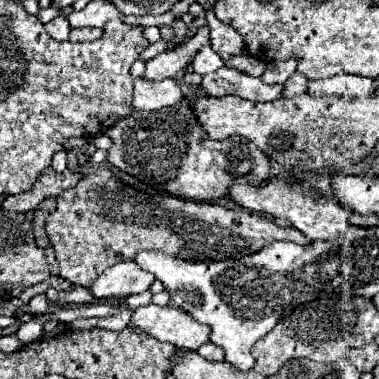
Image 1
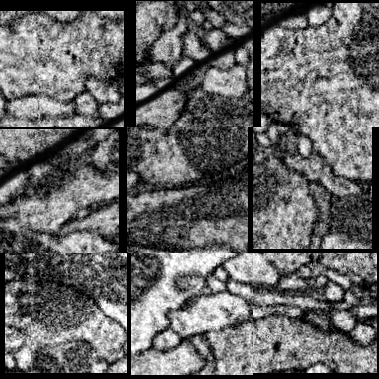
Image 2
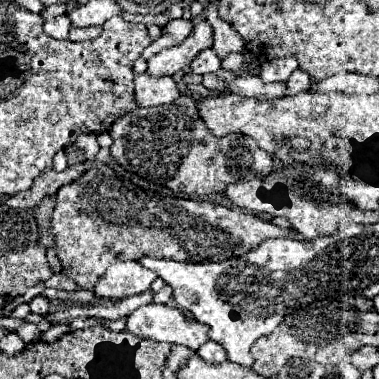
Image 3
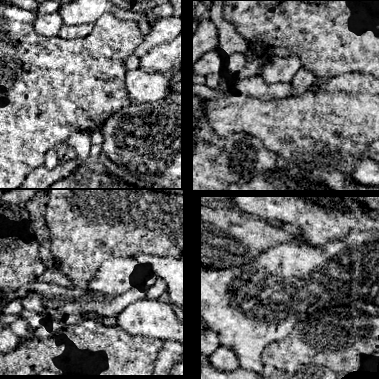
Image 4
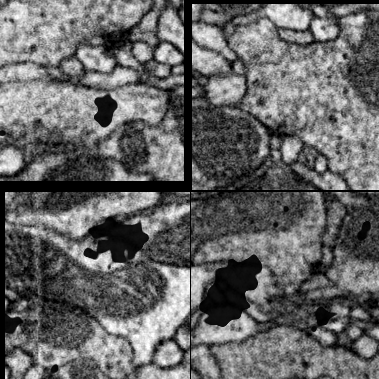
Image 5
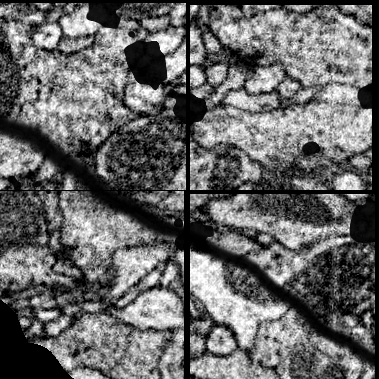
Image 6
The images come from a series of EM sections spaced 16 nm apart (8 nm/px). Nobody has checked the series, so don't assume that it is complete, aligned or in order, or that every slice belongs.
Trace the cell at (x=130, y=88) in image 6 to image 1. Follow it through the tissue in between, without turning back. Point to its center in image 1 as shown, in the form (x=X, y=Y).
(x=148, y=97)

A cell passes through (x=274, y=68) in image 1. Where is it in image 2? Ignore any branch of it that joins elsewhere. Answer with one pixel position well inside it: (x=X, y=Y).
(x=102, y=92)

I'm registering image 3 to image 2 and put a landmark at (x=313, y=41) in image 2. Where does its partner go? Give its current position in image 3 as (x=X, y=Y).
(x=63, y=54)

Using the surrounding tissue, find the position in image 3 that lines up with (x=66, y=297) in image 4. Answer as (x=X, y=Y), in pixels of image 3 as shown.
(x=73, y=301)

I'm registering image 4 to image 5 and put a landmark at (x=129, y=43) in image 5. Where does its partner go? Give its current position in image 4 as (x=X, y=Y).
(x=246, y=53)

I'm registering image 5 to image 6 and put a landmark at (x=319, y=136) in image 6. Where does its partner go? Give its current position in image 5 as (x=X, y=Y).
(x=38, y=110)

